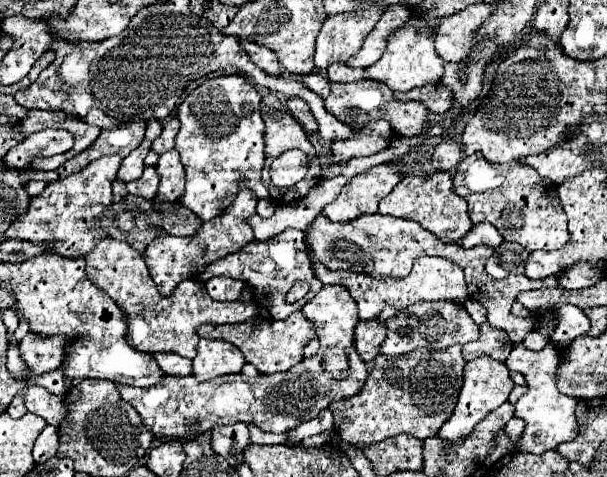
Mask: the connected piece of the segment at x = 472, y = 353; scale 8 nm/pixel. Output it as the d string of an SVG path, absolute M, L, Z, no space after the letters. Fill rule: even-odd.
M482 323L480 337L472 343L466 343L462 349L464 349L466 361L476 359L480 355L490 355L498 361L506 361L510 349L512 349L512 341L504 329L494 329L494 327L490 327L490 323Z

